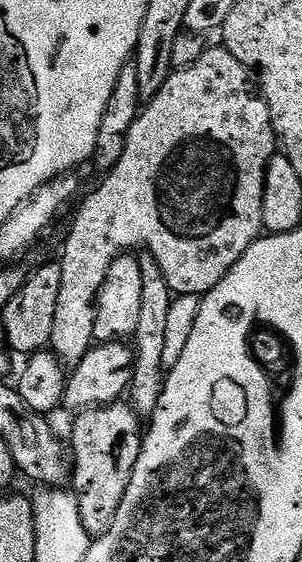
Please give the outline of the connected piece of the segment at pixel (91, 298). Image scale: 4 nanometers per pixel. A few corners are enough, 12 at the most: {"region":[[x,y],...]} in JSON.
{"region":[[208,47],[141,108],[64,241],[51,352],[94,344],[106,252],[203,298],[262,236],[278,142]]}

